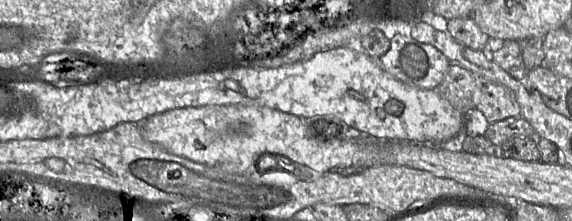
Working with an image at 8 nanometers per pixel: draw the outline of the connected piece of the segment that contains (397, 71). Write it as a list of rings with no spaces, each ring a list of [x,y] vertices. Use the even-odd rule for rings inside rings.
[[[396,34],[388,51],[378,59],[381,68],[397,80],[424,90],[437,90],[451,62],[435,47],[419,42],[410,35]]]

